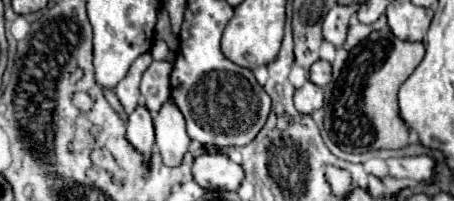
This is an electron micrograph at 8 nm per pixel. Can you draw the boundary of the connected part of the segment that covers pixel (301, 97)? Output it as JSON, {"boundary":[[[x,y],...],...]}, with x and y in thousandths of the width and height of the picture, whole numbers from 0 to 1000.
{"boundary":[[[674,408],[648,468],[648,527],[661,567],[687,567],[692,547],[709,537],[709,517],[714,517],[714,448],[687,408]]]}

